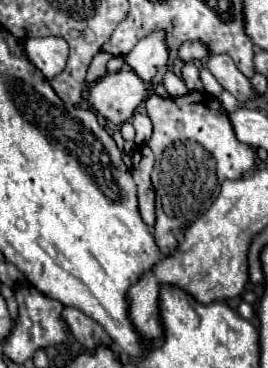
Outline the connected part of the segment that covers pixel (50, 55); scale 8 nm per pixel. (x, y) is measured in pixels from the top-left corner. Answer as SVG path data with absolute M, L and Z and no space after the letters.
M36 37L26 41L28 59L44 73L46 79L60 75L68 61L68 43L62 37Z

